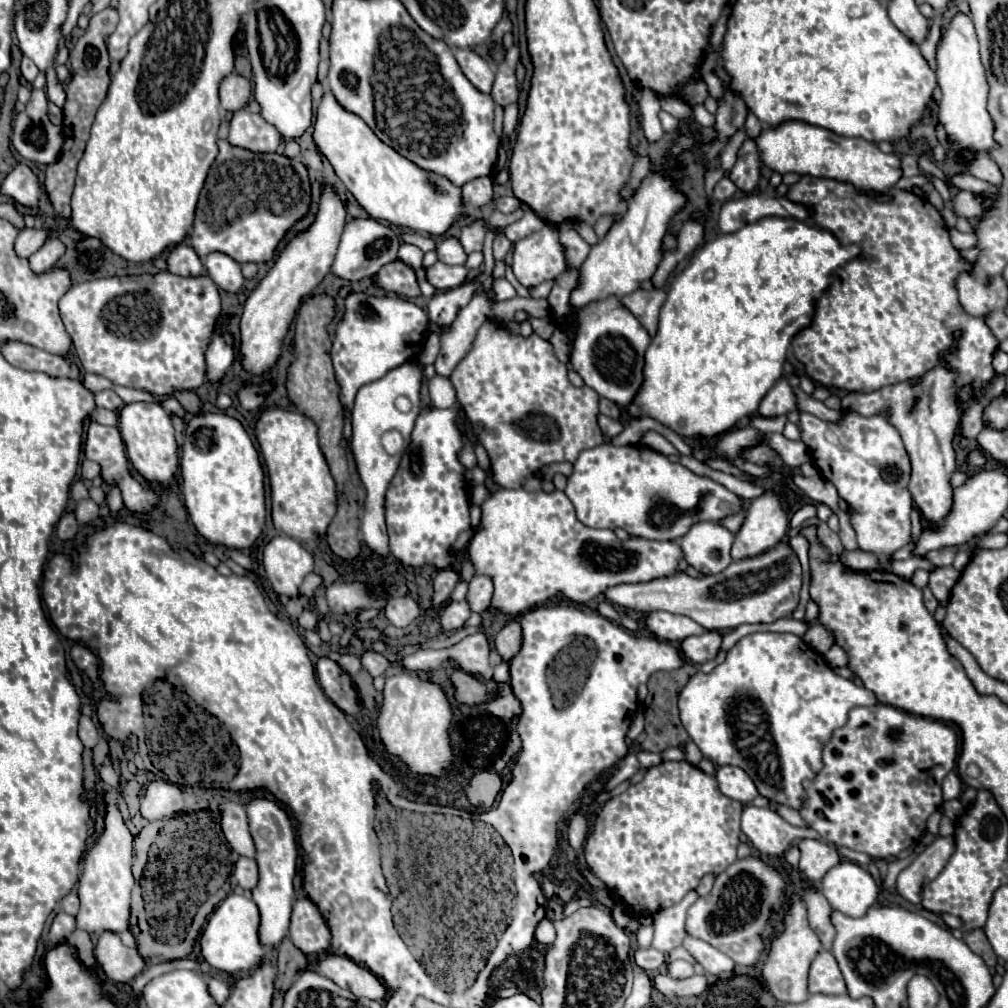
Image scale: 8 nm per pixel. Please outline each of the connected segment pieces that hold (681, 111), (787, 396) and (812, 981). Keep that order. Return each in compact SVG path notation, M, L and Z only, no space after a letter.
M667 95L667 97L661 97L661 109L671 113L673 117L691 117L691 109L679 99L679 97L673 97L673 95Z
M782 378L763 397L763 401L759 405L759 415L763 415L763 417L779 417L779 415L787 415L787 413L791 413L795 409L797 409L795 391L785 381L785 378Z
M819 951L819 955L811 963L809 971L809 991L811 993L825 993L825 995L843 995L847 993L845 979L841 969L831 955L831 951Z

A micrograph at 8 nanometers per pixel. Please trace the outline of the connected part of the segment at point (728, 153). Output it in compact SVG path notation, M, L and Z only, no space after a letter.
M741 129L741 131L737 131L735 135L733 135L733 139L727 143L727 147L723 149L723 153L721 153L721 165L723 165L723 169L725 171L729 171L733 165L735 165L735 161L737 161L737 151L739 151L739 147L743 145L743 141L747 139L747 135L745 135L745 131Z

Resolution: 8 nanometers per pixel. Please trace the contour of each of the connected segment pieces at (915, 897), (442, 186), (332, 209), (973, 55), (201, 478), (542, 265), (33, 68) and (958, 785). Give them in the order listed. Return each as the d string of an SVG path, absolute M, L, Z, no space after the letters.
M937 835L933 843L927 845L925 851L917 855L915 861L899 873L897 877L899 895L909 903L921 903L917 883L929 883L931 879L935 879L943 871L951 853L955 853L955 837Z
M325 91L317 107L313 139L319 151L333 165L337 177L345 183L371 219L387 221L395 227L409 227L431 237L441 237L455 225L457 217L461 217L461 211L465 209L461 187L453 185L447 177L417 167L395 149L379 141L363 119L339 107L331 91Z
M321 183L321 199L317 205L315 221L283 247L279 259L263 277L259 287L249 295L241 315L241 355L243 367L251 373L265 373L281 353L281 341L289 331L295 311L305 295L323 281L335 259L341 231L345 227L347 209L337 191L329 183Z
M957 11L949 25L943 27L939 45L937 45L937 83L941 87L941 101L937 107L939 123L945 127L949 153L955 163L967 163L963 159L963 151L985 153L989 155L999 147L995 141L995 125L987 111L989 83L985 77L985 67L979 57L979 39L975 33L975 25L967 13Z
M199 413L187 421L183 455L181 455L181 477L183 477L183 499L189 517L209 543L223 545L227 549L251 547L265 527L265 473L259 463L259 455L253 447L243 425L225 413Z
M545 225L529 237L519 239L511 267L517 281L547 281L559 275L567 267L567 261L557 227Z
M23 57L23 61L21 61L21 73L23 73L23 77L25 77L29 83L33 83L35 75L39 73L39 69L37 69L37 65L35 65L31 59Z
M951 771L945 781L943 781L943 799L949 801L949 799L957 799L963 791L963 783L959 779L959 775L955 771Z

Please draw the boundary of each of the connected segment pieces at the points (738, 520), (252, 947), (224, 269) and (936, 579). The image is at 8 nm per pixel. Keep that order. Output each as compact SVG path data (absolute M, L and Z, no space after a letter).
M743 501L743 511L741 511L739 515L733 515L733 517L727 517L727 519L721 519L719 523L723 523L729 531L737 533L739 527L741 527L741 523L743 523L743 519L745 519L745 511L747 511L747 501Z
M231 893L209 917L205 931L201 935L203 959L225 973L251 971L265 959L265 945L259 941L259 907L243 897Z
M213 251L203 259L203 265L207 267L207 273L217 287L221 287L229 293L237 293L243 287L245 277L241 273L241 267L229 255Z
M939 567L929 575L929 589L939 601L945 601L957 581L959 581L959 573L953 567Z

